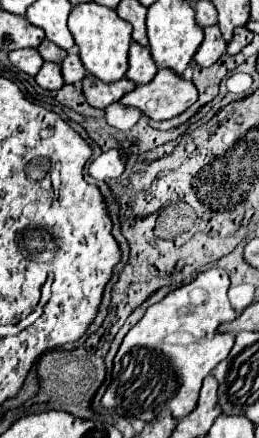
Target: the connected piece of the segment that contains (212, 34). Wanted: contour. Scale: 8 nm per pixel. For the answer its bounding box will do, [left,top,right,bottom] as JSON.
[193,25,227,67]

